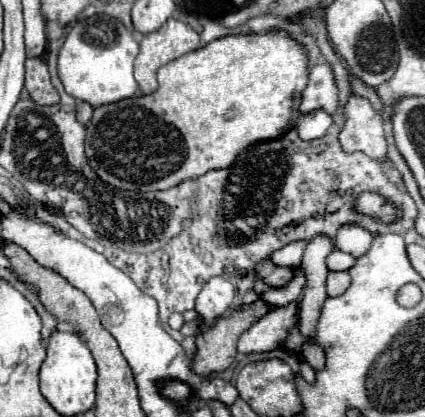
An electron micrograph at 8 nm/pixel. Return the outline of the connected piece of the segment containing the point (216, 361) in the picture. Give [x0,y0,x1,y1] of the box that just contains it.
[192,300,268,376]

